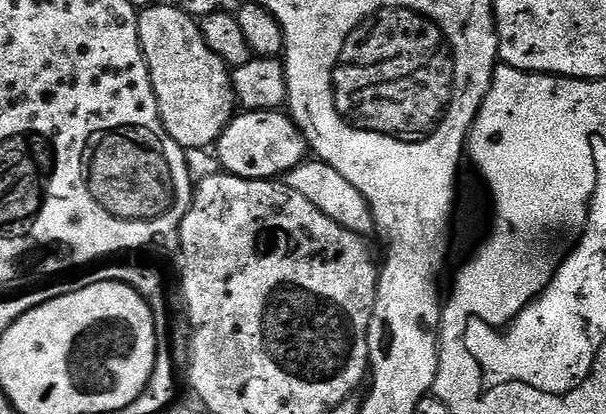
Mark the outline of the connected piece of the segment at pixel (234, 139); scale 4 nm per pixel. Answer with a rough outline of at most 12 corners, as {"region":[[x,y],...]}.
{"region":[[244,111],[214,154],[229,175],[287,176],[310,148],[292,116]]}

